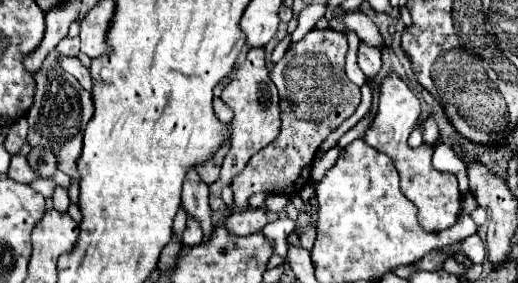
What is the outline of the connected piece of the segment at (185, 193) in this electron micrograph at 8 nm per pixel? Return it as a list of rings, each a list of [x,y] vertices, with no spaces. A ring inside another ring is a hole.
[[[192,170],[182,186],[182,206],[190,218],[200,220],[200,226],[204,230],[204,242],[212,236],[214,224],[212,214],[208,206],[208,186],[198,178],[198,174]]]

